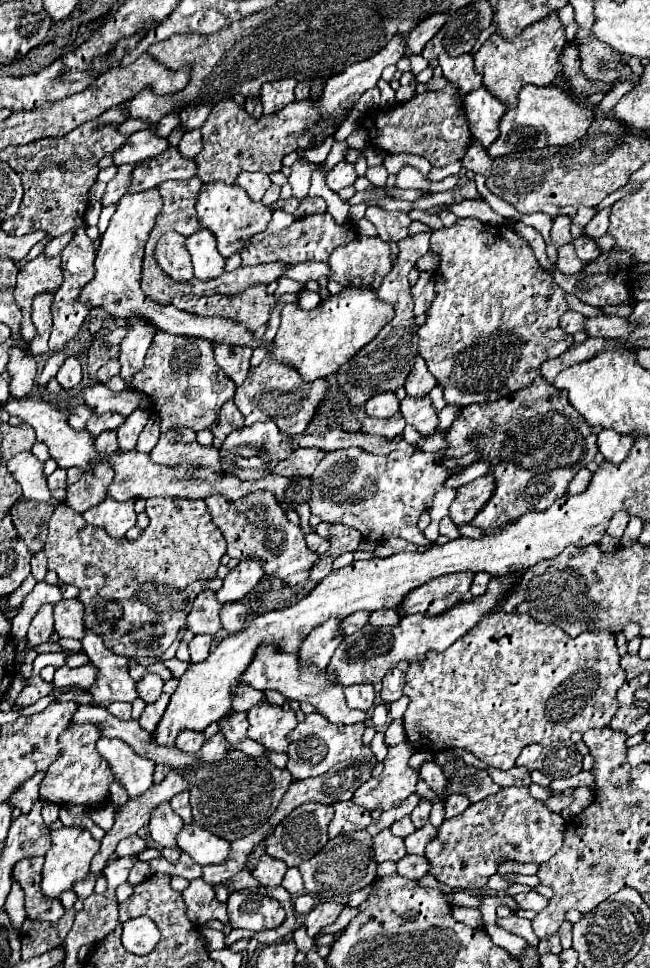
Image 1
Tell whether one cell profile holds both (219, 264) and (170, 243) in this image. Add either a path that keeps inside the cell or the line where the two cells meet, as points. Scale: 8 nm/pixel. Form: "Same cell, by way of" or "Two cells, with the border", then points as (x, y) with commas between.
Two cells, with the border (186, 237), (185, 246), (186, 249), (189, 251), (192, 260), (192, 265), (194, 268), (194, 277)

